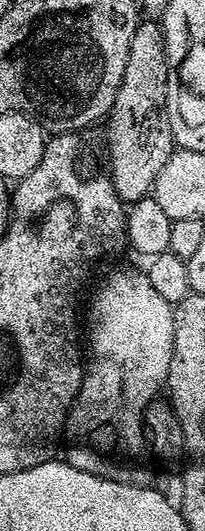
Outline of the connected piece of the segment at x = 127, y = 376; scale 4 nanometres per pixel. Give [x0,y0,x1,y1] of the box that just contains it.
[62,269,176,481]

